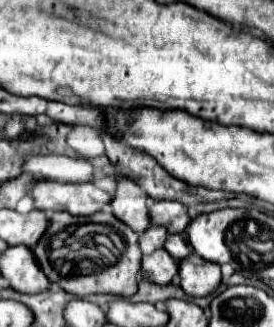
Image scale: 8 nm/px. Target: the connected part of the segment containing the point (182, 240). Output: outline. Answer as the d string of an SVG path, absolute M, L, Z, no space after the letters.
M172 234L168 236L166 240L166 246L164 246L176 260L182 260L182 258L188 258L190 254L194 254L192 246L188 246L188 240L186 240L186 234Z

